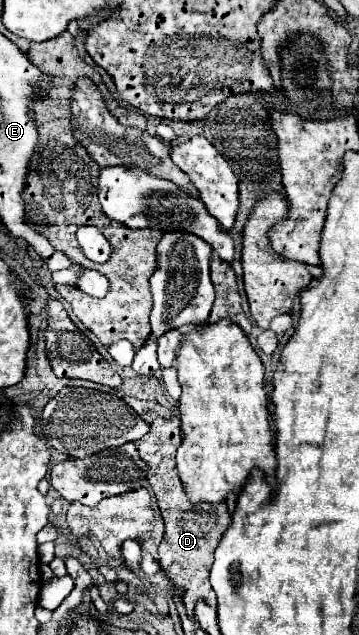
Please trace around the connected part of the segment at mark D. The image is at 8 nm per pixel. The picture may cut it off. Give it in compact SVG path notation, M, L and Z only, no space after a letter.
M157 418L151 422L151 430L135 442L139 456L147 462L151 474L149 474L149 486L153 488L157 496L157 504L161 510L161 516L165 520L165 536L159 544L159 564L165 576L171 580L173 586L183 588L183 604L187 608L189 618L195 618L195 604L203 600L209 606L217 606L215 592L209 584L209 570L213 566L213 554L219 546L223 534L227 532L231 524L231 516L225 504L219 506L191 506L179 474L175 466L175 452L181 444L181 428L179 418Z

